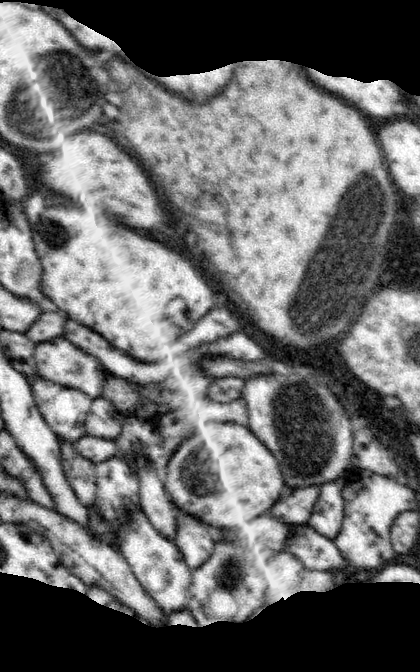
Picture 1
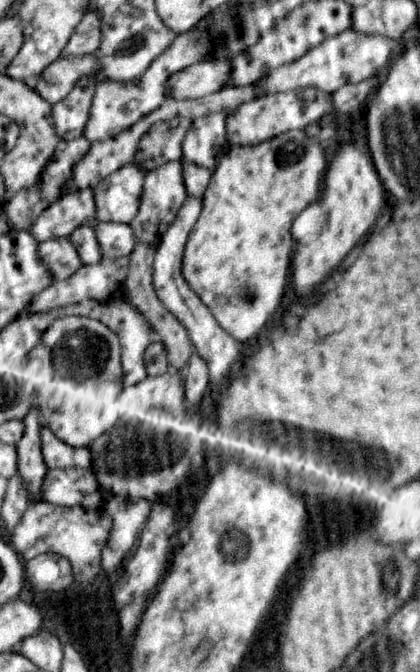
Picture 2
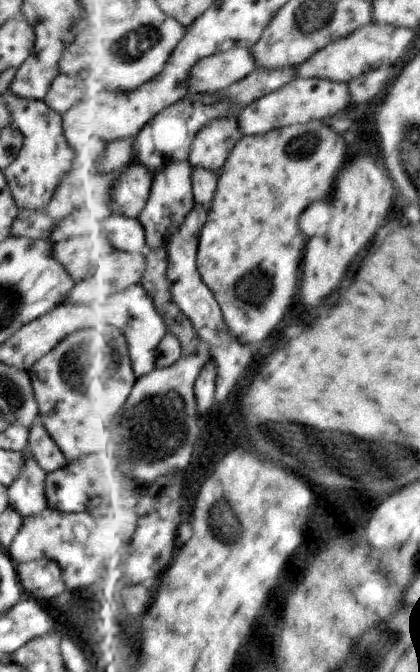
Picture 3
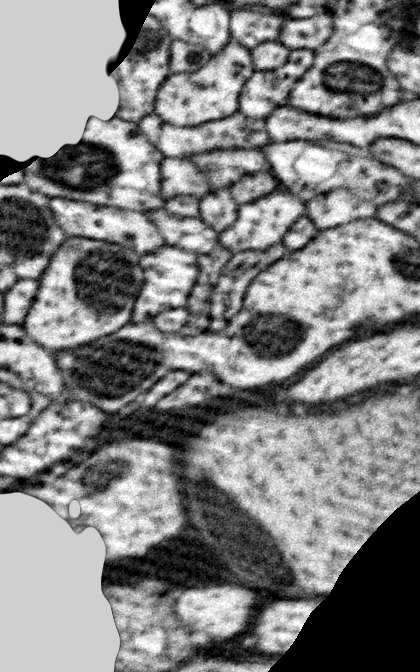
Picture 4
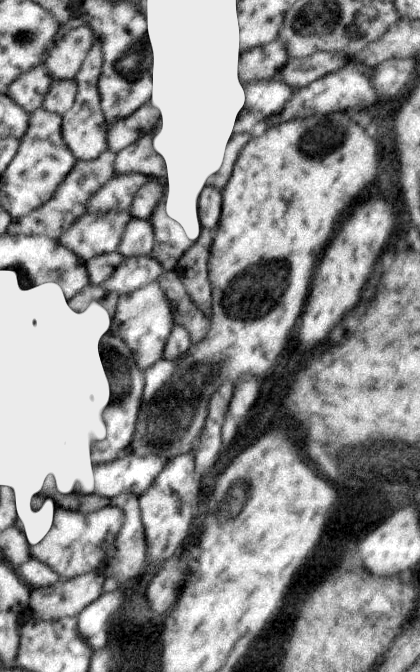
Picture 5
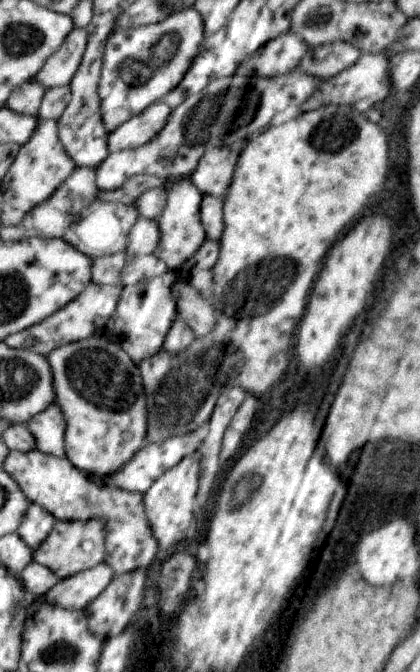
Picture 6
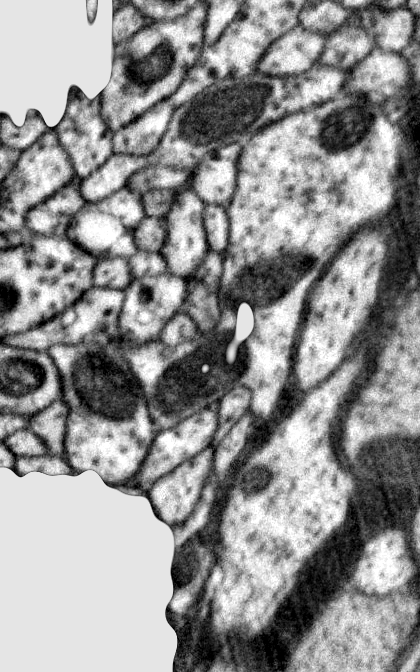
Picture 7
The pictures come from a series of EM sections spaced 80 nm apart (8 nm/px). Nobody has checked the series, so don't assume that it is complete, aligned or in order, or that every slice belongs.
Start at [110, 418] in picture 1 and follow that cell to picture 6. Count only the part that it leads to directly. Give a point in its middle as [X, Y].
[143, 239]

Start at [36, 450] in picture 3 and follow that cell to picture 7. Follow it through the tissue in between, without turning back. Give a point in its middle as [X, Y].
[51, 424]

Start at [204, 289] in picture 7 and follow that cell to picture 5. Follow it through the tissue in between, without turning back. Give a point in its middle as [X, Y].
[186, 316]

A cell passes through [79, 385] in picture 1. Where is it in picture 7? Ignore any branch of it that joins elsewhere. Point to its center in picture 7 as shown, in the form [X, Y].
[187, 247]

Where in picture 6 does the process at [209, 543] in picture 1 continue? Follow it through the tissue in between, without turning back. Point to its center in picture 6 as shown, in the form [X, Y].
[93, 313]

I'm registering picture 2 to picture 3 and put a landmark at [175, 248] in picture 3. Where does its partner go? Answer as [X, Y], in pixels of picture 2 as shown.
[169, 252]

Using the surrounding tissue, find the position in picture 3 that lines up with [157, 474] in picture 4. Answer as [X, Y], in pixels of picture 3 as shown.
[265, 467]

